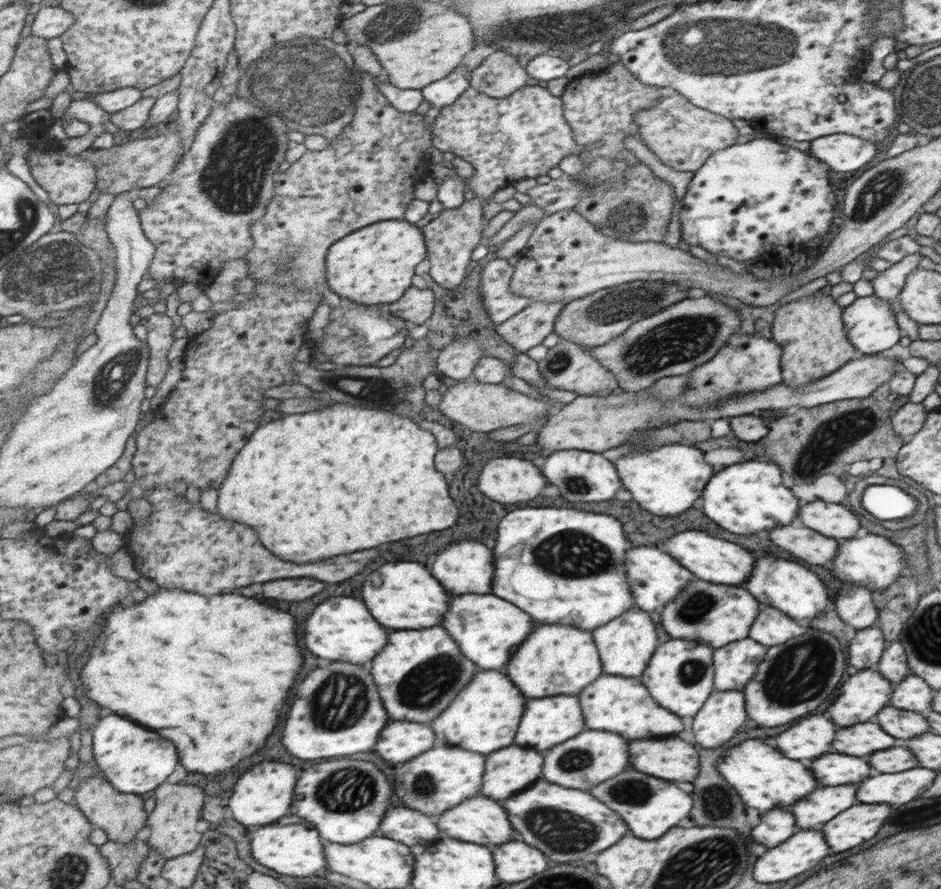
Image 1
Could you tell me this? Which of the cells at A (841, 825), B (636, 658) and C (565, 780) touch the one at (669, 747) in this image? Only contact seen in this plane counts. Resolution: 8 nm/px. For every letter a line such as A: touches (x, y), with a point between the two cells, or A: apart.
A: apart
B: apart
C: touches (629, 753)

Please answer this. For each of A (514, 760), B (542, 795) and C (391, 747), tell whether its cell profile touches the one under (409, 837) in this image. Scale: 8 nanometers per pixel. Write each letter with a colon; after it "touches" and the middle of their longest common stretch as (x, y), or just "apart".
A: apart
B: apart
C: apart

